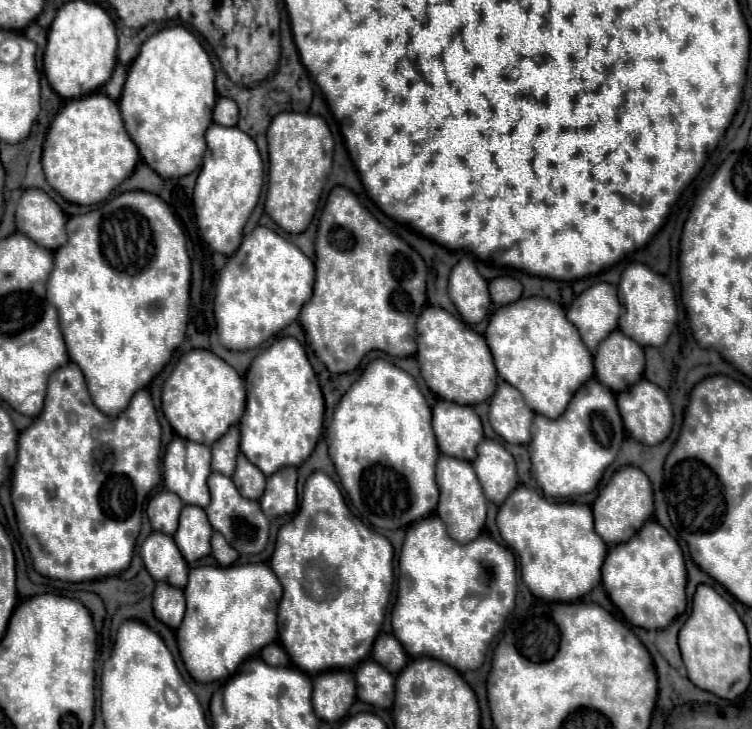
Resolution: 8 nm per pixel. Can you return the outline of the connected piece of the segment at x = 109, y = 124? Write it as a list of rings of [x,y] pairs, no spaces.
[[[92,93],[82,99],[68,101],[64,109],[52,121],[46,141],[44,141],[42,167],[44,167],[46,181],[66,201],[78,203],[78,205],[94,205],[94,203],[104,201],[110,195],[110,191],[118,187],[134,171],[136,163],[138,163],[138,149],[124,129],[124,121],[120,117],[118,105],[108,95],[102,95],[102,93]]]

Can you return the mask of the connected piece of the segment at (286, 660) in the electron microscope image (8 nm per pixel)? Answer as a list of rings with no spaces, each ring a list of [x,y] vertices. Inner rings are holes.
[[[270,643],[270,647],[264,647],[264,649],[260,651],[260,657],[262,657],[266,663],[274,665],[274,667],[290,667],[290,665],[292,665],[292,663],[290,663],[290,657],[286,655],[286,651],[282,651],[282,647],[280,647],[278,643]]]

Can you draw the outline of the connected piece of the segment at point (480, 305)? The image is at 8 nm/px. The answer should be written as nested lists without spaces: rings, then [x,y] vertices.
[[[464,257],[450,273],[448,293],[468,323],[480,323],[490,309],[488,281],[476,271],[474,259]]]

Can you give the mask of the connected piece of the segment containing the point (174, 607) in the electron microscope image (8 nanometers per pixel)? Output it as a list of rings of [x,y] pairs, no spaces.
[[[156,583],[154,595],[152,595],[152,607],[154,615],[168,625],[170,629],[178,629],[184,617],[184,591],[170,587],[168,583]]]

